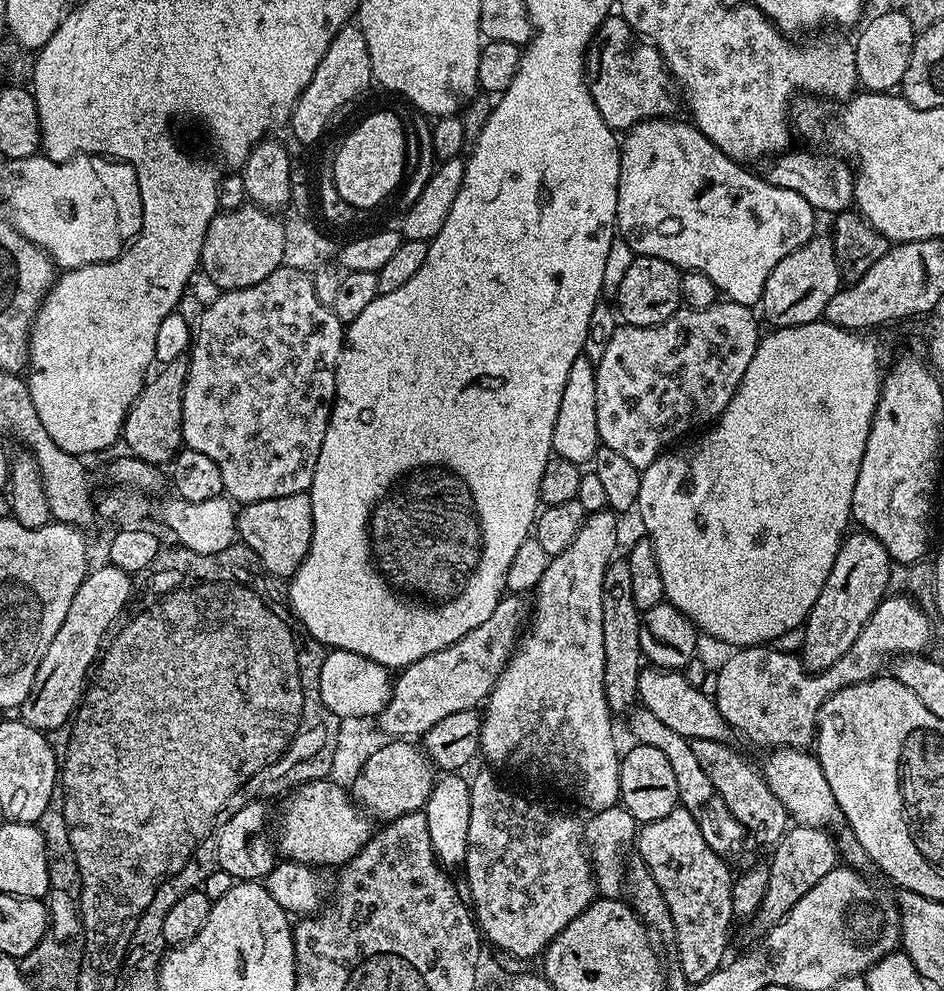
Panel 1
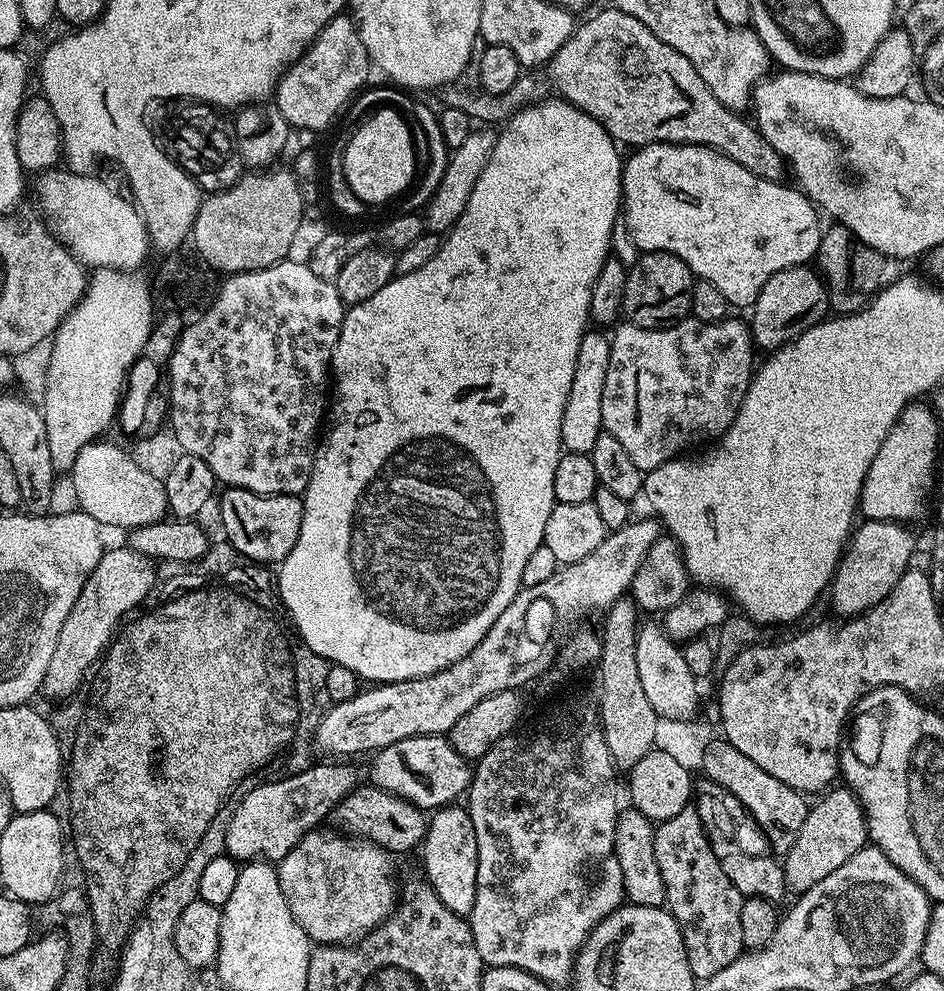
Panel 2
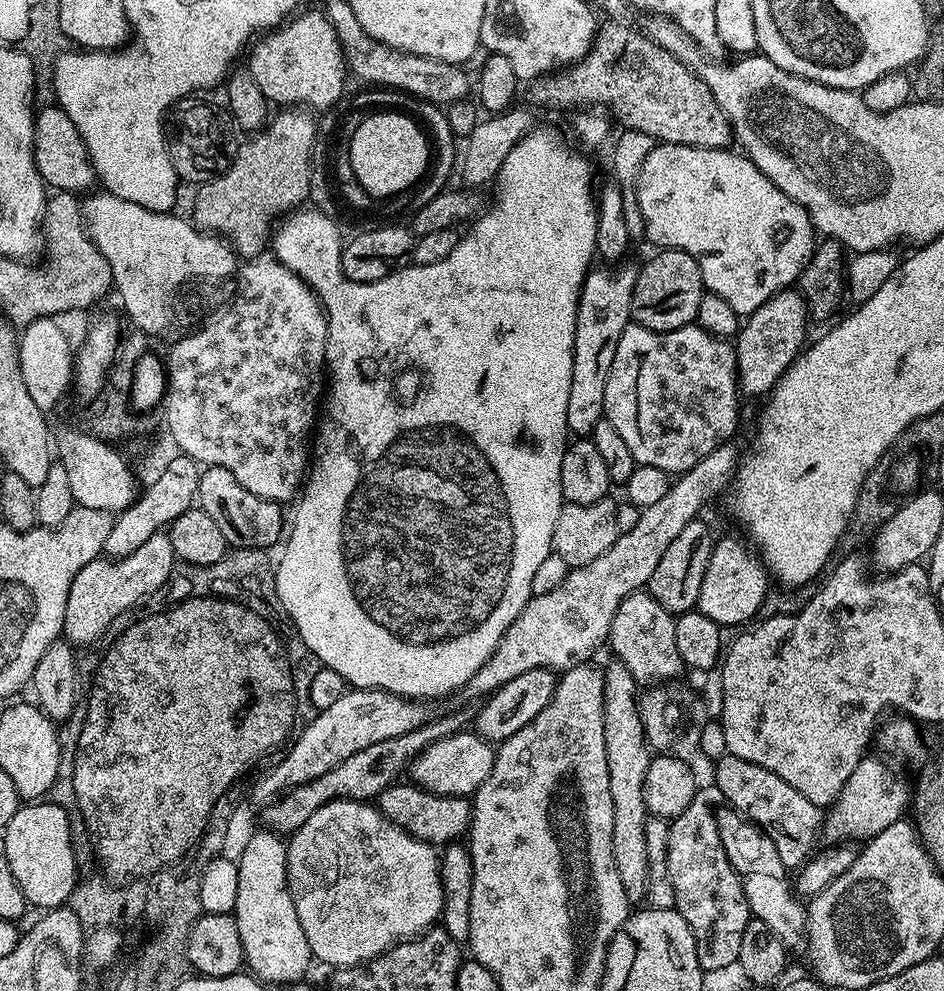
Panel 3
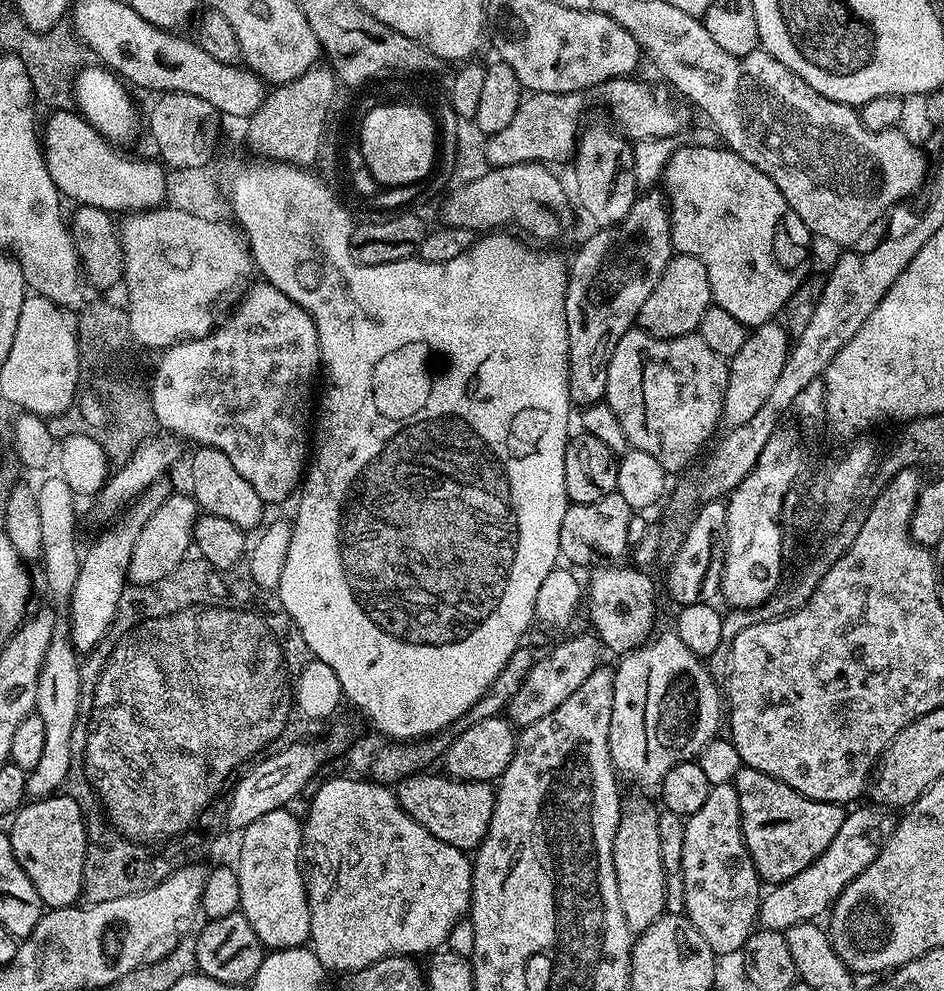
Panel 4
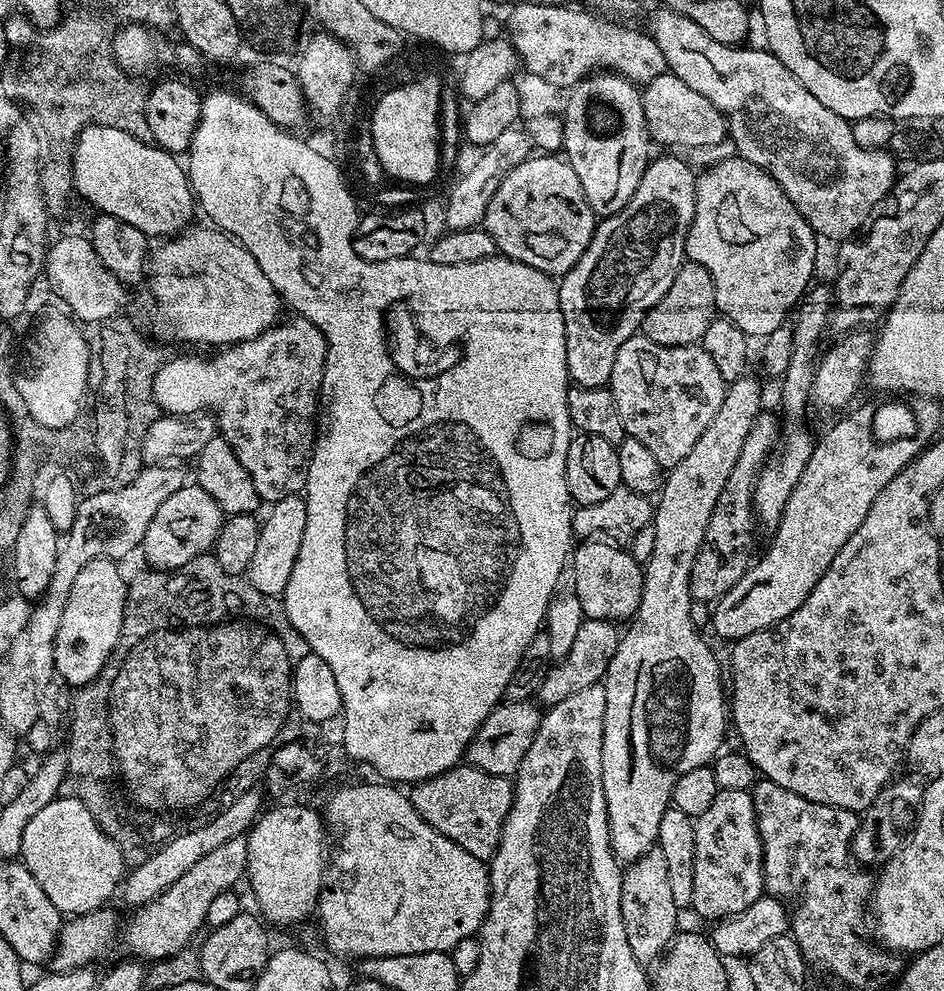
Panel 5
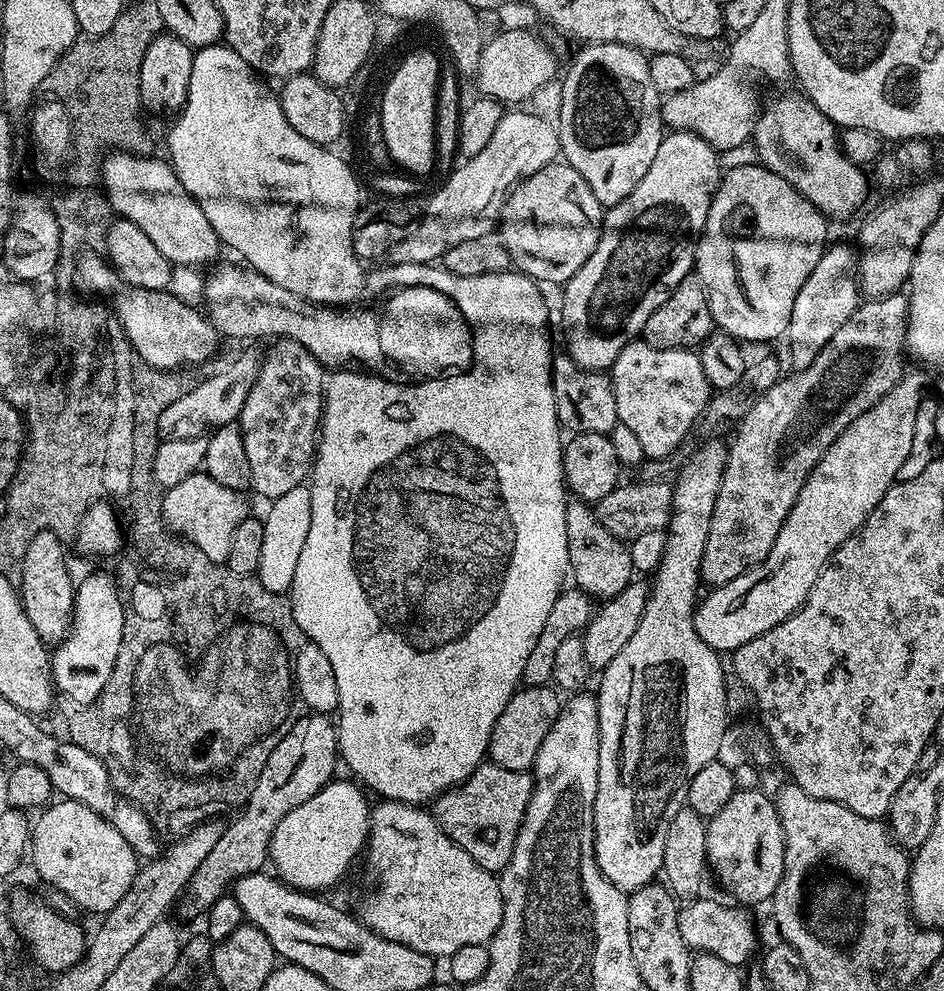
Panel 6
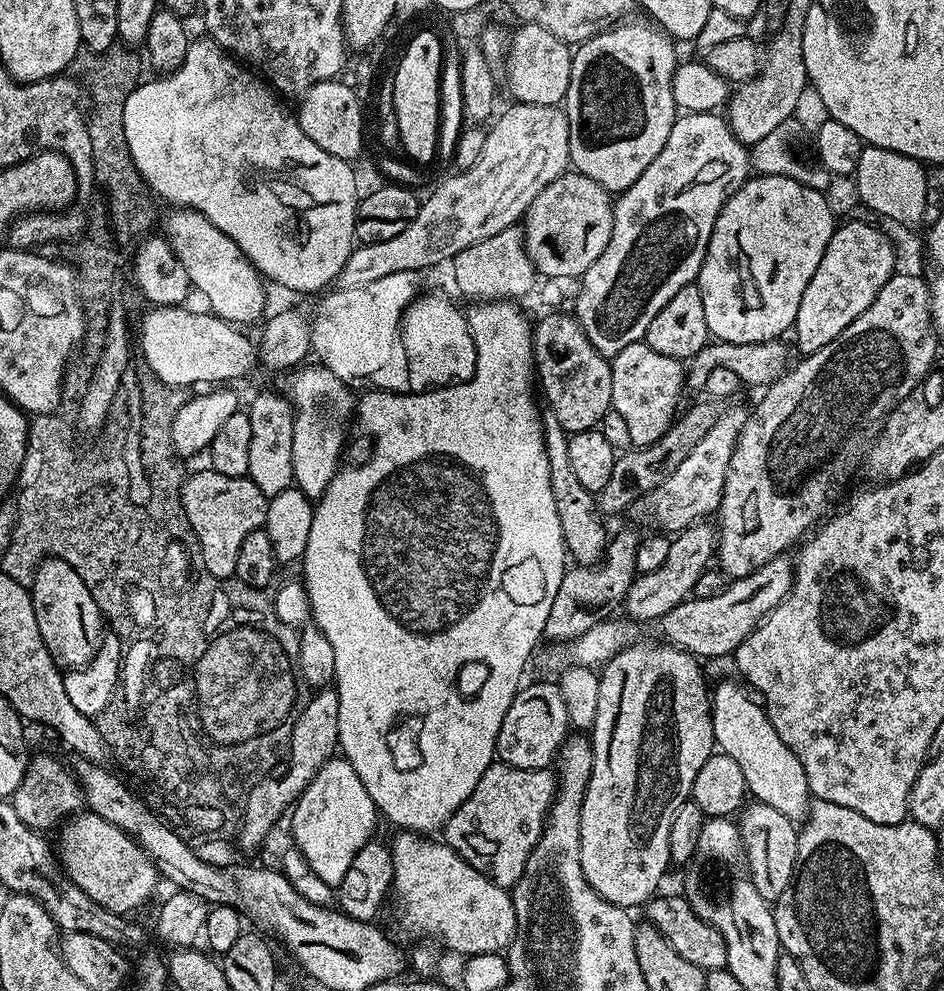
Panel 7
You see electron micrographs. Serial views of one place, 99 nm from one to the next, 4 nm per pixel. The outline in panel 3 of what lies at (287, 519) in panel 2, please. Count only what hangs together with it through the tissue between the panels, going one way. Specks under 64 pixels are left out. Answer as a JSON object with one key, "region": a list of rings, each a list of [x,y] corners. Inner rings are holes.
{"region":[[[222,466],[205,467],[201,471],[198,506],[203,512],[210,514],[210,518],[214,518],[214,522],[222,529],[222,534],[233,549],[267,550],[271,544],[281,543],[282,533],[286,528],[286,520],[284,524],[284,516],[280,513],[281,505],[274,500],[258,498],[258,494],[250,494],[250,490],[246,490],[246,486],[239,484],[234,474],[230,474],[230,470]]]}

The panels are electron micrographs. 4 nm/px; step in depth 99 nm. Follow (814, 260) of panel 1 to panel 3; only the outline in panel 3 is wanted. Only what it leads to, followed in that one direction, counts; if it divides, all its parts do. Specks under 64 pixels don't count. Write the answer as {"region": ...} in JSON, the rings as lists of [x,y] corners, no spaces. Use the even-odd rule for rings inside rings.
{"region":[[[785,290],[774,294],[758,310],[754,310],[741,323],[734,337],[736,350],[736,379],[740,382],[741,393],[745,397],[767,397],[775,388],[785,370],[796,361],[805,347],[804,335],[810,325],[808,303],[796,290]]]}

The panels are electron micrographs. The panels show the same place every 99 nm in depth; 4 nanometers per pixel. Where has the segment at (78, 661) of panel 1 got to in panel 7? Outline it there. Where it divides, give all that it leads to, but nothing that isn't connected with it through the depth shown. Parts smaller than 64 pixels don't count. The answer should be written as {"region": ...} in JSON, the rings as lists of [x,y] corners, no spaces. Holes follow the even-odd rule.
{"region":[[[205,470],[185,479],[181,486],[181,504],[197,535],[202,558],[210,575],[219,580],[235,577],[238,549],[248,535],[264,527],[268,502],[269,497],[264,496],[262,490],[258,490],[258,486],[254,486],[254,482],[247,476],[230,478],[226,474]]]}

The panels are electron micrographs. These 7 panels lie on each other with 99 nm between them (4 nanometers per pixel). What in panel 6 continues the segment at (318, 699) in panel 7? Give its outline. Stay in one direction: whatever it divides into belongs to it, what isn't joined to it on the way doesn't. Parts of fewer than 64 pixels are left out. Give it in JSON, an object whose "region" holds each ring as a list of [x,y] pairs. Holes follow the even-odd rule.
{"region":[[[328,714],[304,715],[296,719],[294,726],[286,734],[286,738],[282,738],[282,742],[278,742],[278,746],[274,746],[274,750],[270,750],[270,758],[266,758],[266,766],[262,770],[262,774],[258,774],[258,782],[254,786],[250,798],[245,802],[244,807],[231,817],[233,820],[224,824],[222,838],[218,838],[214,850],[210,850],[210,854],[206,854],[206,858],[202,858],[202,866],[198,866],[198,870],[192,875],[192,880],[188,883],[186,895],[182,900],[182,904],[188,907],[190,915],[196,916],[199,912],[200,915],[207,913],[208,908],[214,906],[214,902],[218,902],[218,898],[225,895],[236,881],[241,880],[243,876],[261,871],[269,863],[268,847],[278,822],[282,822],[282,818],[286,818],[286,814],[290,814],[290,810],[294,810],[294,806],[302,806],[302,802],[306,802],[306,798],[314,798],[314,794],[318,794],[318,790],[331,784],[337,775],[338,728],[333,717]]]}

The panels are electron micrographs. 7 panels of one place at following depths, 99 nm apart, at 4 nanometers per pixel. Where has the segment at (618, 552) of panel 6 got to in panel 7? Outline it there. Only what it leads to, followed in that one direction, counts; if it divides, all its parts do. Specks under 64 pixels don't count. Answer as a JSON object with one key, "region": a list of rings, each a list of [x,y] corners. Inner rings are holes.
{"region":[[[550,414],[545,415],[543,421],[546,462],[550,464],[550,488],[554,490],[554,502],[558,506],[558,522],[562,522],[564,547],[570,553],[571,559],[573,556],[576,564],[596,564],[603,556],[610,539],[609,533],[604,533],[605,521],[597,511],[597,497],[588,492],[582,482],[578,482],[578,477],[570,466],[569,433]]]}

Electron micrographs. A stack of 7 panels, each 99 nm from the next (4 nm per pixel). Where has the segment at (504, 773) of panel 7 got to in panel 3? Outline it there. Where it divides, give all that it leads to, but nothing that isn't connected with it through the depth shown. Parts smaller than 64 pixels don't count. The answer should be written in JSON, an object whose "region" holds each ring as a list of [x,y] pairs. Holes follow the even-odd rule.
{"region":[[[397,782],[382,790],[378,807],[384,817],[394,822],[394,826],[433,846],[447,846],[459,841],[472,822],[472,805],[465,797],[439,796],[411,782]]]}

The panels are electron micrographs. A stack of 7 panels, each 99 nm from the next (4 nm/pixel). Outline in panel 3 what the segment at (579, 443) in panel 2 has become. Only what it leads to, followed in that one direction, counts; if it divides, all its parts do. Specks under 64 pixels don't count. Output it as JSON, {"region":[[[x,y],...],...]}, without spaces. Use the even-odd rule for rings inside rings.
{"region":[[[620,262],[614,270],[593,267],[584,280],[578,302],[576,329],[574,330],[574,366],[570,378],[570,402],[566,402],[566,422],[569,433],[576,438],[591,437],[594,426],[604,419],[606,402],[606,378],[610,374],[610,362],[614,362],[614,350],[622,330],[632,320],[632,295],[637,269]]]}

